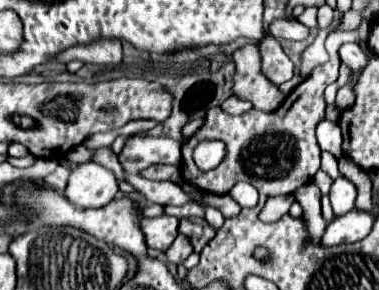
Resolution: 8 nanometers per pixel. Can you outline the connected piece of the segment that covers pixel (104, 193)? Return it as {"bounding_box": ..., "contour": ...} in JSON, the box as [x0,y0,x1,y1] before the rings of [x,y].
{"bounding_box":[65,161,119,209],"contour":[[[87,161],[71,169],[65,197],[83,209],[97,209],[107,205],[119,193],[117,179],[111,169]]]}

